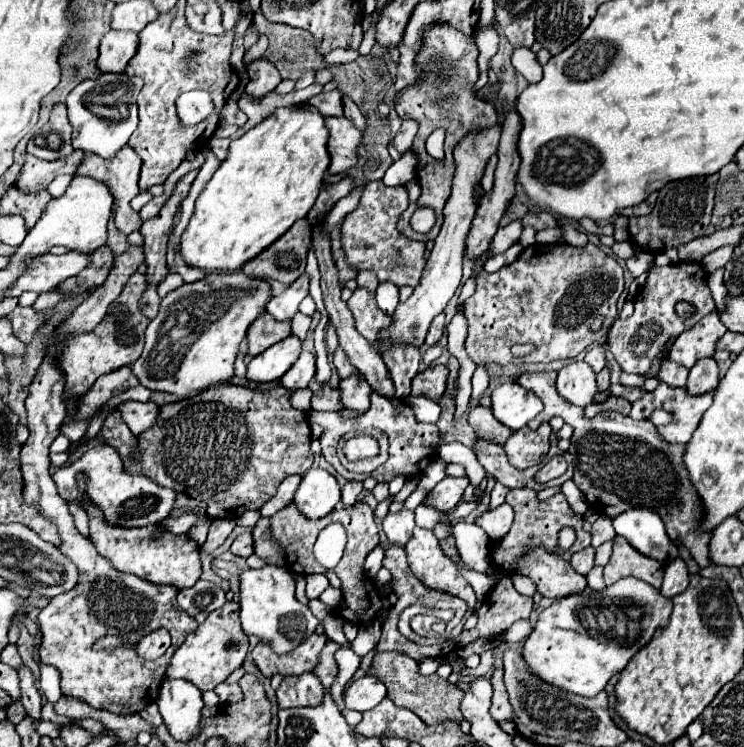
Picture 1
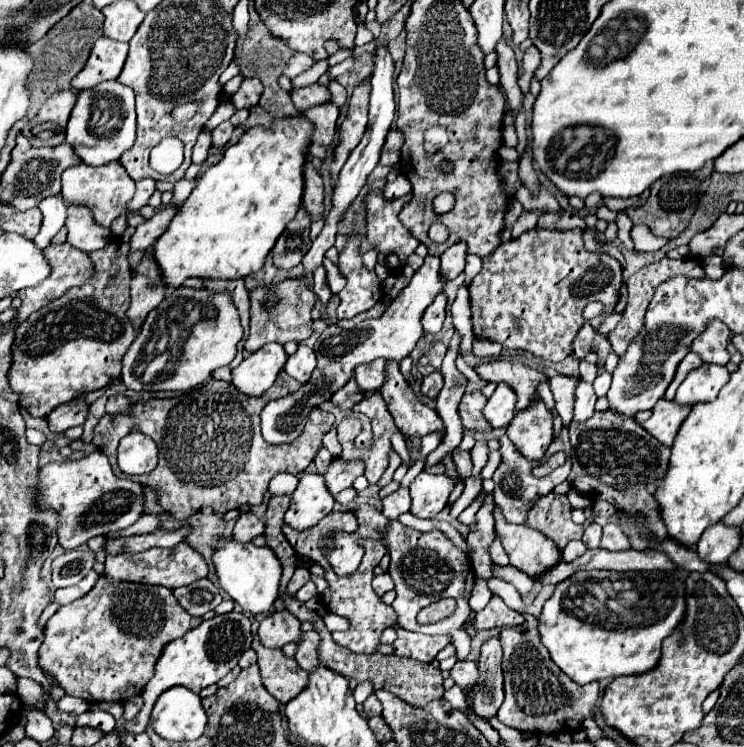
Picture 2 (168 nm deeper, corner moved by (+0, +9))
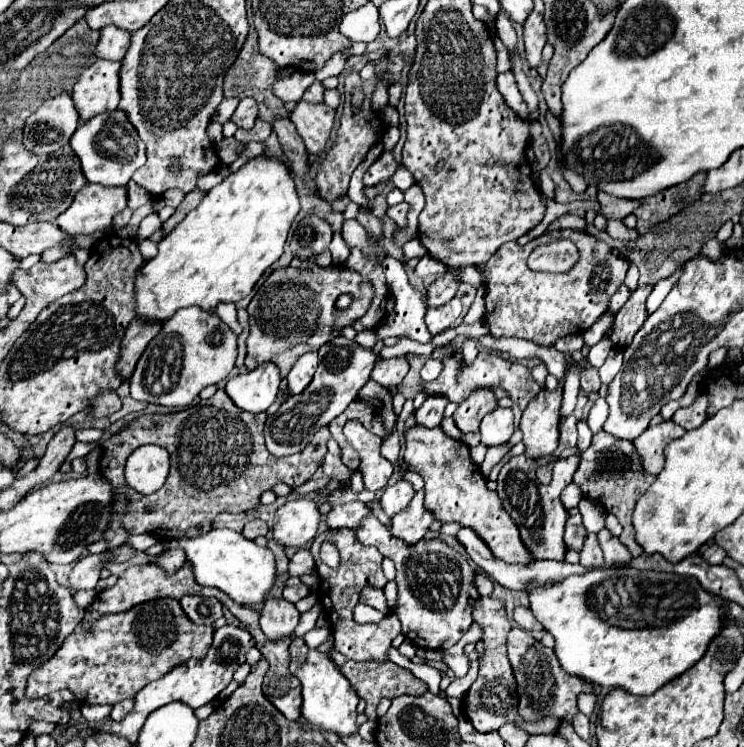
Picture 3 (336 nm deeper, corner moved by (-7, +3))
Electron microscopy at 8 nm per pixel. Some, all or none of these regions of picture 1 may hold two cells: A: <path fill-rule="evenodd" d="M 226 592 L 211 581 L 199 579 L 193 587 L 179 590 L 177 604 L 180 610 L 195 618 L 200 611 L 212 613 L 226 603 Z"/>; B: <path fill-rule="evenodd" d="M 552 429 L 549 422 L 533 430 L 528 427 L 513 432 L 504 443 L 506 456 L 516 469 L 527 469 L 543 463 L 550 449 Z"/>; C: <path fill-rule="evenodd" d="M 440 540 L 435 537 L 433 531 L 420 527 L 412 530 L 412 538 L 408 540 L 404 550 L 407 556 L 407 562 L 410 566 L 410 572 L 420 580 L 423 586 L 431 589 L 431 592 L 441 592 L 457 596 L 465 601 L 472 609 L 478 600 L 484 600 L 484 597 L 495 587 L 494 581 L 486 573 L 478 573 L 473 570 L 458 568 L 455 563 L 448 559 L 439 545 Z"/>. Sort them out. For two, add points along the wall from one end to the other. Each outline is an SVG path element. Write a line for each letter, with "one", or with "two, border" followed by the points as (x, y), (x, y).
A: one
B: one
C: two, border (459, 568), (459, 572), (470, 583), (477, 598)

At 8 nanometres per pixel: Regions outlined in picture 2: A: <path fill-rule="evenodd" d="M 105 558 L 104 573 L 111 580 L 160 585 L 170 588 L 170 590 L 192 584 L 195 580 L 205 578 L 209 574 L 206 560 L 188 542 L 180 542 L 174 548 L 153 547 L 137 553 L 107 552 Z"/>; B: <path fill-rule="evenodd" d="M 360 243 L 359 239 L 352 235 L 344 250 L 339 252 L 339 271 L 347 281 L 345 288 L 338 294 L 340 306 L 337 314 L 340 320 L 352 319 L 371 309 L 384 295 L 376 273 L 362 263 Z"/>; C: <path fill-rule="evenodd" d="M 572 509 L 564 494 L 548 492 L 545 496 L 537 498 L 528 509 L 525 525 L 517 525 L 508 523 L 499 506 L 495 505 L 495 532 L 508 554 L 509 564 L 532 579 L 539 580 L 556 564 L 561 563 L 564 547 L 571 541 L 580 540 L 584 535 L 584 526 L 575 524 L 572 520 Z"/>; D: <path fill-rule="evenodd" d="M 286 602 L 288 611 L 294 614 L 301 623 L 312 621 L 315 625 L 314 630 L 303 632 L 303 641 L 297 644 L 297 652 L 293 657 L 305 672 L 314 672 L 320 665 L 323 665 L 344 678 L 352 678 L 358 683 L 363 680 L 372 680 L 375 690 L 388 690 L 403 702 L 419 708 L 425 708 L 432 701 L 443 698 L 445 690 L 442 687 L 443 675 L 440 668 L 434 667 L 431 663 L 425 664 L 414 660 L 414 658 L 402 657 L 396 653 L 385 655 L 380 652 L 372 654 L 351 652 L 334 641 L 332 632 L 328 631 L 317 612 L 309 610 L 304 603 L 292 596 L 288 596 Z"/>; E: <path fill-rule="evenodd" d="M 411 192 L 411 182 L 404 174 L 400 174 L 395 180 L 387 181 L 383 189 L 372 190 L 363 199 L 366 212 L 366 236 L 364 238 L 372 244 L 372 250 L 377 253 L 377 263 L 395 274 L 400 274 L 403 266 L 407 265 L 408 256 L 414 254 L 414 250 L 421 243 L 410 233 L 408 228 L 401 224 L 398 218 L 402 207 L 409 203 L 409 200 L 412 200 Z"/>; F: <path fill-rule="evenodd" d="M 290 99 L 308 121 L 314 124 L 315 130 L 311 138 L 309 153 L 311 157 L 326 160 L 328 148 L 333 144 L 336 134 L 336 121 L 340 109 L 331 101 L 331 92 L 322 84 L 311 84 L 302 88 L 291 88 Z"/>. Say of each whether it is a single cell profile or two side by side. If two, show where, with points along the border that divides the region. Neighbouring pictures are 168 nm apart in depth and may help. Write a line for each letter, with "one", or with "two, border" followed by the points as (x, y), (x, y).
A: one
B: one
C: two, border (525, 525), (541, 531), (561, 551)
D: two, border (313, 630), (320, 637), (318, 657), (322, 664)
E: two, border (383, 189), (383, 195), (388, 198), (395, 198), (405, 193), (410, 193)
F: two, border (331, 101), (309, 107), (302, 113)

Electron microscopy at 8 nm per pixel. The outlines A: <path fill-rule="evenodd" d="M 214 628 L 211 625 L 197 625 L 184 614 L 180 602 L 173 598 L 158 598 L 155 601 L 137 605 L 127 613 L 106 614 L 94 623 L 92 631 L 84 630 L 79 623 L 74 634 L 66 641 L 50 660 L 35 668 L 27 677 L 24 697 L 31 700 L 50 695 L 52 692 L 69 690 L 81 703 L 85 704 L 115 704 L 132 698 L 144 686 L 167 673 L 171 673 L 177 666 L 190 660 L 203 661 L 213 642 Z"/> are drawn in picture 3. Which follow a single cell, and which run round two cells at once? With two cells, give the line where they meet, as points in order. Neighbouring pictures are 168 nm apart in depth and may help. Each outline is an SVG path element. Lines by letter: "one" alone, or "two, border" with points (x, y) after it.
A: one

